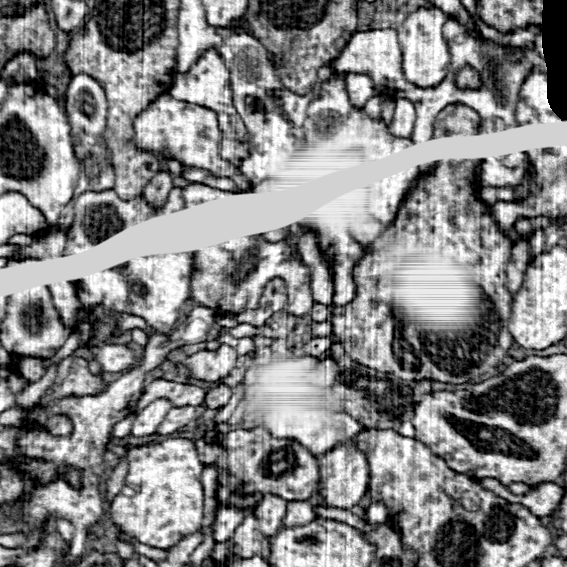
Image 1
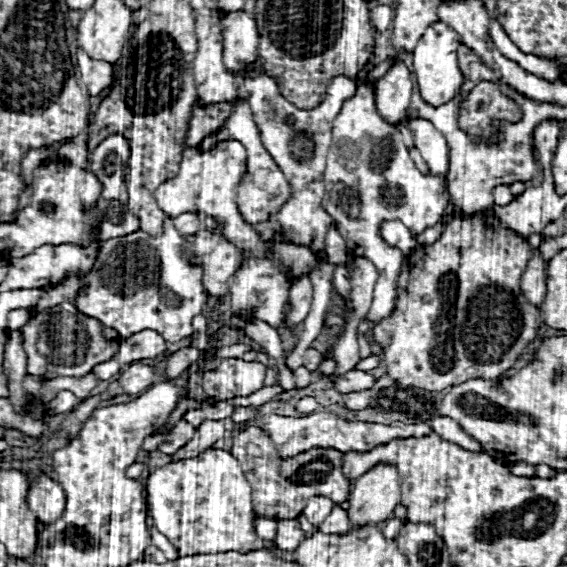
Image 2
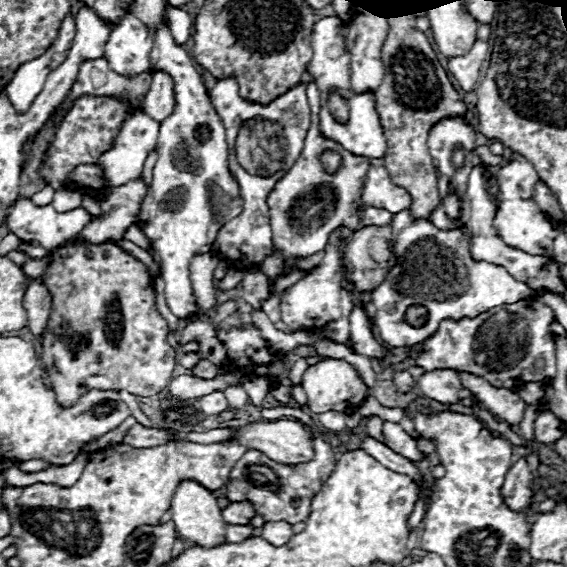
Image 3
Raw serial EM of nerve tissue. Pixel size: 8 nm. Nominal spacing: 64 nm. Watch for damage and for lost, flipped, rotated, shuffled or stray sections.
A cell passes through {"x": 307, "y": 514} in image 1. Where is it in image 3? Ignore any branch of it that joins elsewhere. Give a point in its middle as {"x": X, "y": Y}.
{"x": 234, "y": 534}

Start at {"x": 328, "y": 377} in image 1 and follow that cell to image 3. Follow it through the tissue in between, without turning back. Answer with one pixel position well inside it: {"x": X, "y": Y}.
{"x": 213, "y": 405}

